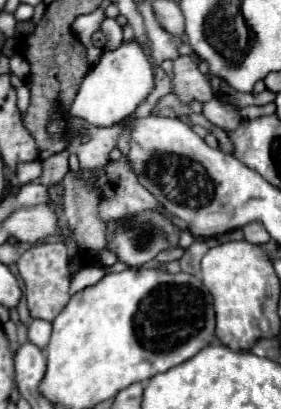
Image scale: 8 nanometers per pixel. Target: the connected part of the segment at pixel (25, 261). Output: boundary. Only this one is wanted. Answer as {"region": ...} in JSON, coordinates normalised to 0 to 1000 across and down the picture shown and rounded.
{"region":[[[135,597],[135,601],[114,601],[100,616],[85,616],[64,631],[57,650],[93,694],[93,738],[100,738],[100,758],[107,758],[114,778],[185,787],[221,763],[221,753],[242,743],[249,689],[256,689],[242,645],[249,645],[249,636],[242,636],[235,597],[192,597],[192,601]]]}

